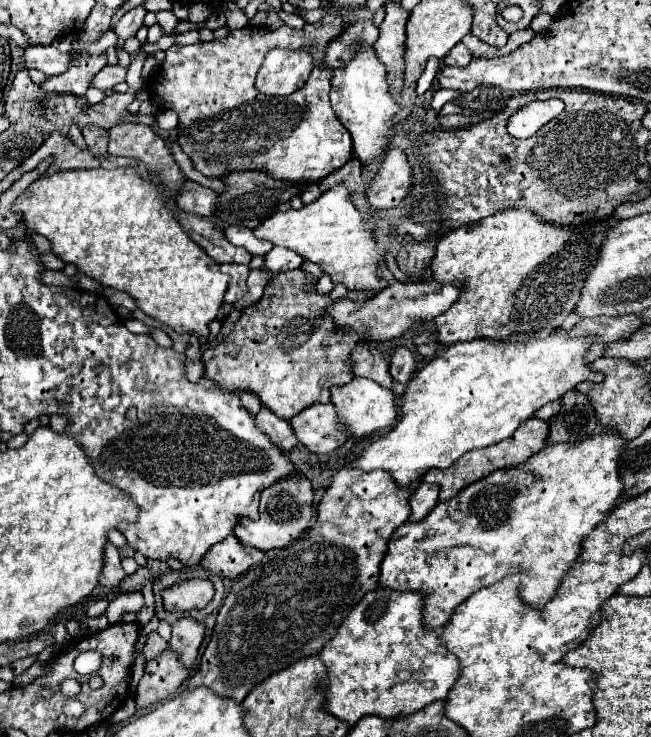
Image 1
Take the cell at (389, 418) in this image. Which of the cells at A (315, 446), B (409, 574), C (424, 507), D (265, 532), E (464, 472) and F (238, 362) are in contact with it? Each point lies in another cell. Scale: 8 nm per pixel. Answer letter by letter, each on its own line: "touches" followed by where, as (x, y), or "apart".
A: touches (338, 419)
B: apart
C: apart
D: apart
E: apart
F: touches (337, 385)

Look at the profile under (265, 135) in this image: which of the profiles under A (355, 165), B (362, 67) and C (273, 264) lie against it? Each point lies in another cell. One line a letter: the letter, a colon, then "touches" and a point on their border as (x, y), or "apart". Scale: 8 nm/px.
A: touches (336, 169)
B: touches (337, 116)
C: apart

